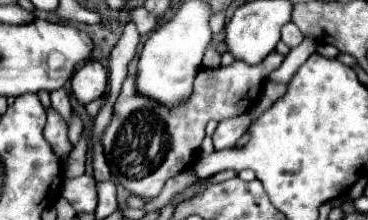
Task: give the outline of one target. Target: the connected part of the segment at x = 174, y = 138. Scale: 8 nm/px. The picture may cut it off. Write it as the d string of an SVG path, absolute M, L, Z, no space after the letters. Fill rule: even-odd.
M270 52L260 64L250 66L236 60L228 68L202 68L194 80L192 96L178 108L168 108L140 96L136 92L136 74L126 76L122 92L116 98L112 120L102 136L104 156L112 176L132 194L142 200L156 198L166 180L190 168L198 158L198 148L204 140L204 128L210 120L226 120L248 112L268 78L270 72L280 68L284 56Z

